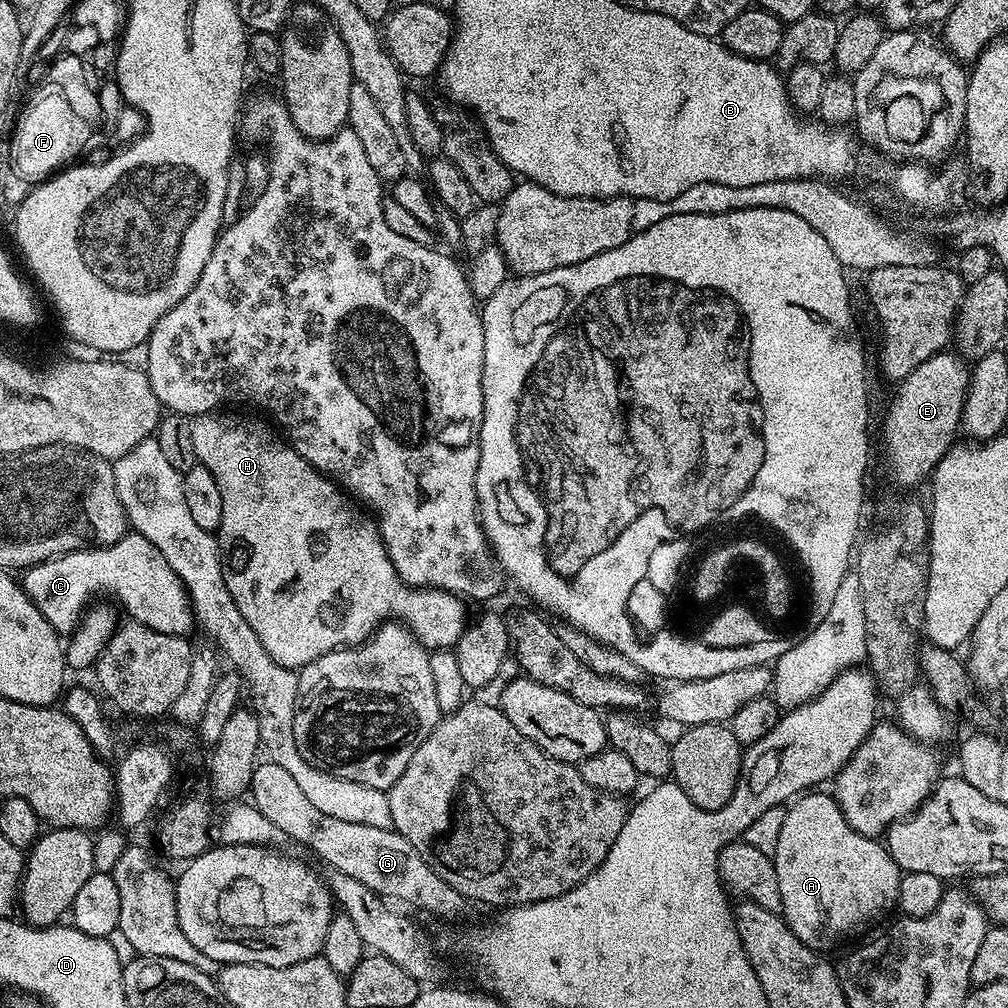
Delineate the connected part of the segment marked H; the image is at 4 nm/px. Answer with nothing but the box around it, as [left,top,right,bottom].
[192,412,470,670]

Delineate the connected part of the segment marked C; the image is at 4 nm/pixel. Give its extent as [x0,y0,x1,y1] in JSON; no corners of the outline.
[23,530,194,637]

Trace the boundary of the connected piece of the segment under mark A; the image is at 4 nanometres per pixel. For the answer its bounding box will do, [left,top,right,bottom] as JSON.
[773,793,902,952]

